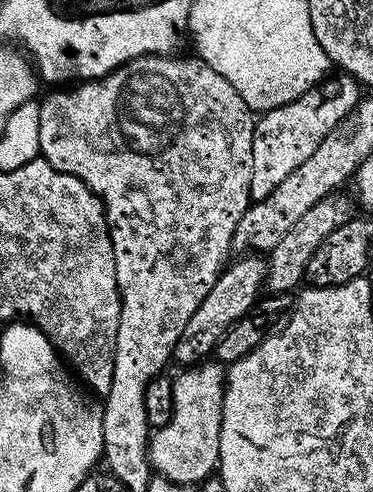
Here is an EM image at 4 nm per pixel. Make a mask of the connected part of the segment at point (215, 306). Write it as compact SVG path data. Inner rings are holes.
M239 256L235 262L230 261L215 280L211 292L203 296L203 304L195 308L195 316L187 320L187 328L183 328L183 336L173 349L172 361L182 362L185 368L193 368L206 361L218 349L221 339L229 329L241 319L244 319L257 293L262 293L265 280L266 259L261 256Z

